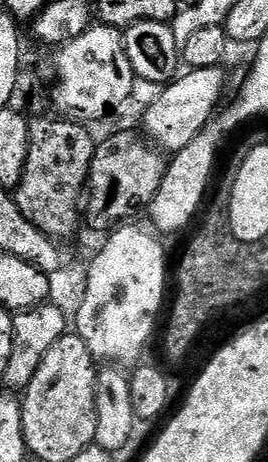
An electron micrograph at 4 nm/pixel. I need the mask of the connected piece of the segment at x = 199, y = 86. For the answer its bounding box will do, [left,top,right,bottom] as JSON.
[144,66,225,153]

